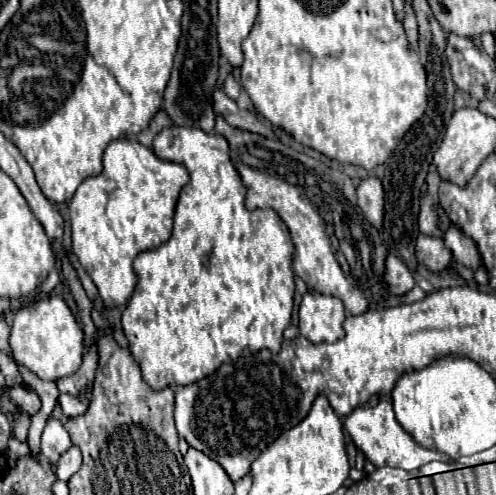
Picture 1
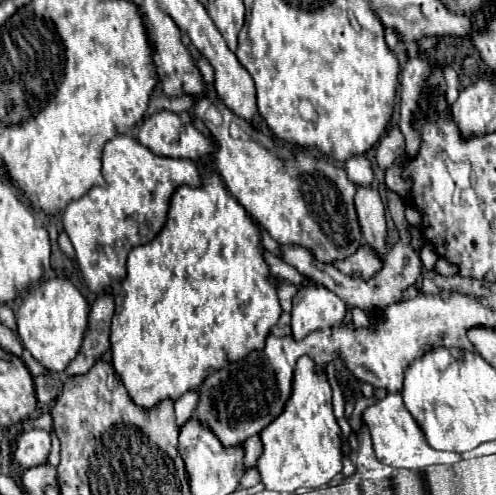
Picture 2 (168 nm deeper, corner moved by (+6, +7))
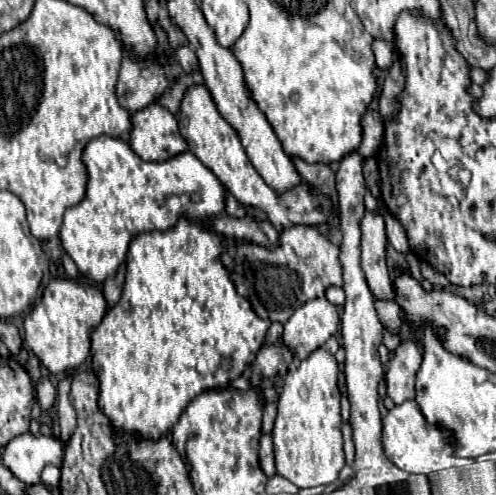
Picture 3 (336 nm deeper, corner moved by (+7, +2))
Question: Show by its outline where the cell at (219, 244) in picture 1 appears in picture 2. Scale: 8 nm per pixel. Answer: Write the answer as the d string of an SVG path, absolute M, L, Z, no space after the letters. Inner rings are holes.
M162 110L146 118L138 134L140 144L158 156L190 158L198 164L200 186L182 186L170 200L168 220L162 232L148 244L136 246L128 254L128 274L116 296L116 312L112 320L112 366L120 374L130 398L150 408L164 398L178 400L188 390L196 390L210 372L223 368L229 361L246 358L252 350L262 350L264 340L276 326L282 308L278 302L278 286L264 260L260 228L228 192L218 176L214 160L204 164L206 156L214 158L218 144L212 136L204 136L178 114Z

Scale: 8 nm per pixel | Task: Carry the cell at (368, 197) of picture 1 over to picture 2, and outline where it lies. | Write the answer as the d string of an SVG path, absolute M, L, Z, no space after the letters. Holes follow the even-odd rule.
M358 186L356 188L356 212L358 212L358 222L362 228L362 236L366 244L378 252L384 254L386 248L386 218L384 218L384 204L374 188Z

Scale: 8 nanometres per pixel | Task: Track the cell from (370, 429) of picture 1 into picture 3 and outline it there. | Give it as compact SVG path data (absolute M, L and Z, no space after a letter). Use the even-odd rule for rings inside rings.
M405 401L403 405L395 405L387 417L383 419L383 449L385 455L403 471L407 473L433 473L433 471L441 471L441 469L449 469L449 467L463 467L469 465L471 459L461 459L455 457L455 439L453 433L449 429L445 429L443 425L429 425L425 421L425 415L421 413L417 401Z

